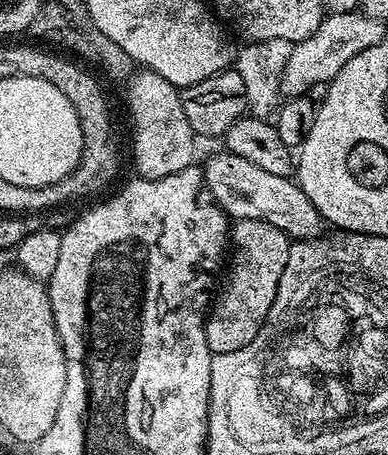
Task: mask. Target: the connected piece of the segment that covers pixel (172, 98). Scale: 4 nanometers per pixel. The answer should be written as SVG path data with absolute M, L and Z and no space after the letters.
M145 68L135 69L126 87L126 102L130 105L130 118L134 121L134 166L138 169L137 177L163 178L195 165L196 135L188 124L188 116L184 116L179 87L168 84L164 76Z

